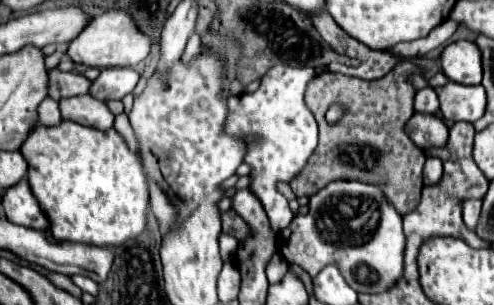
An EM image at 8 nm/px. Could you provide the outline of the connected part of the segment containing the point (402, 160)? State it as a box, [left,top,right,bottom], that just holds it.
[291,60,425,214]

